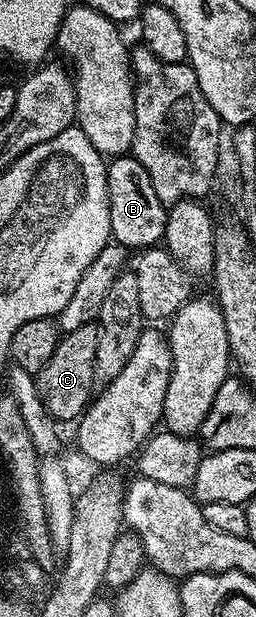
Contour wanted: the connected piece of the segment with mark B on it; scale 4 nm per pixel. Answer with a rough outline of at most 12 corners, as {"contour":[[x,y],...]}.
{"contour":[[107,161],[112,240],[159,245],[168,213],[146,166]]}

